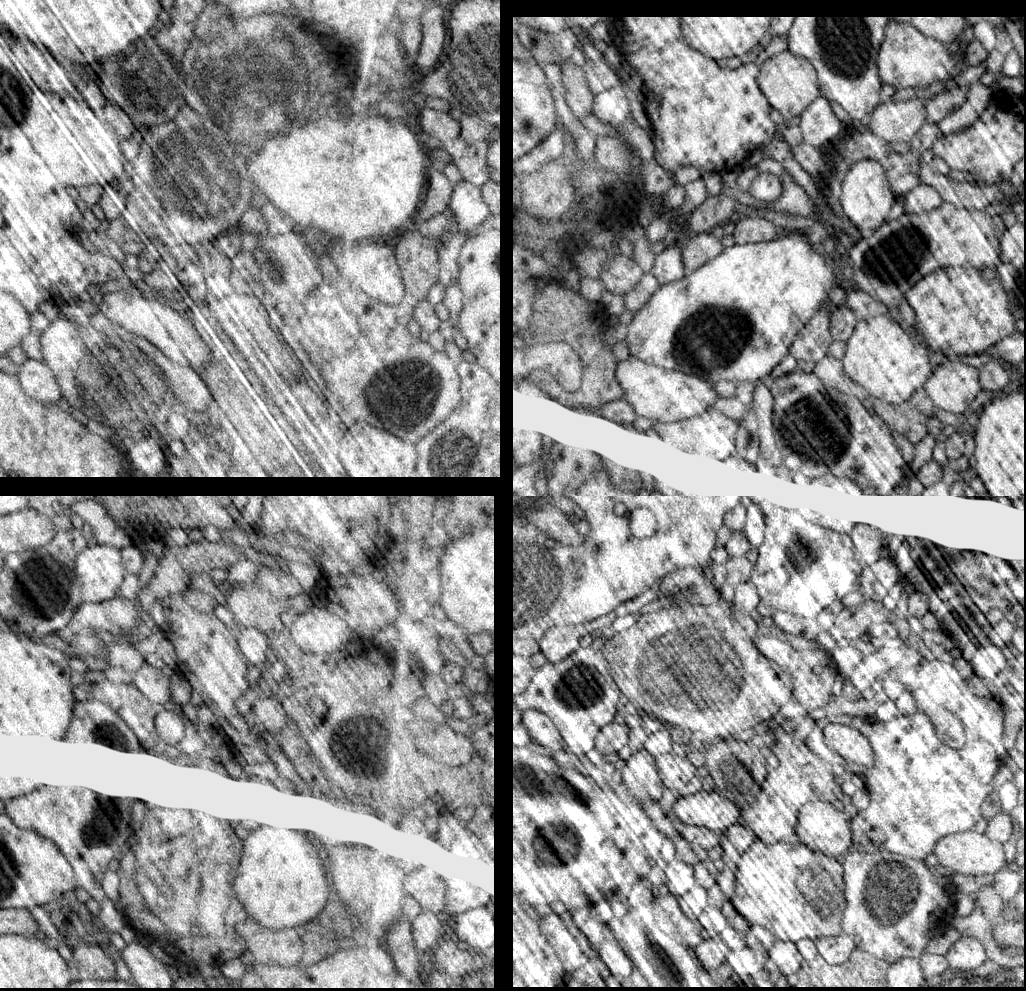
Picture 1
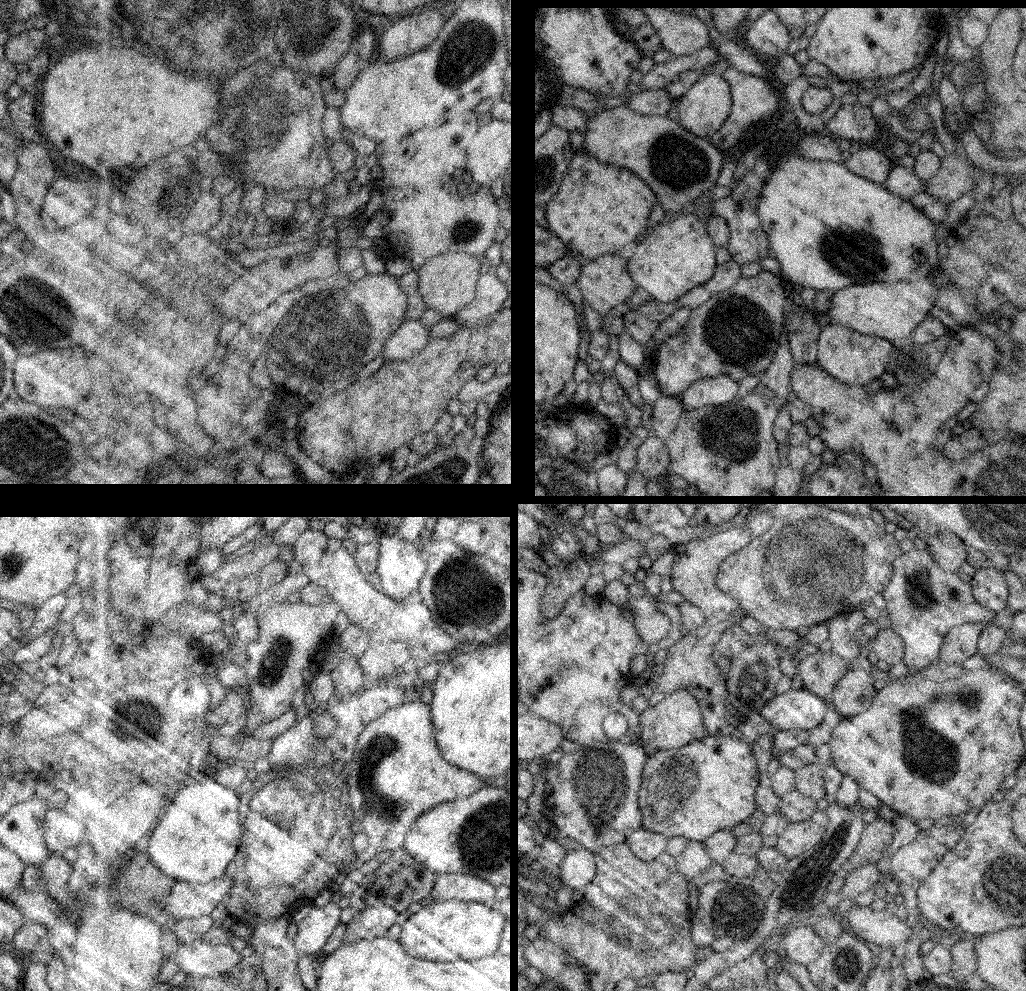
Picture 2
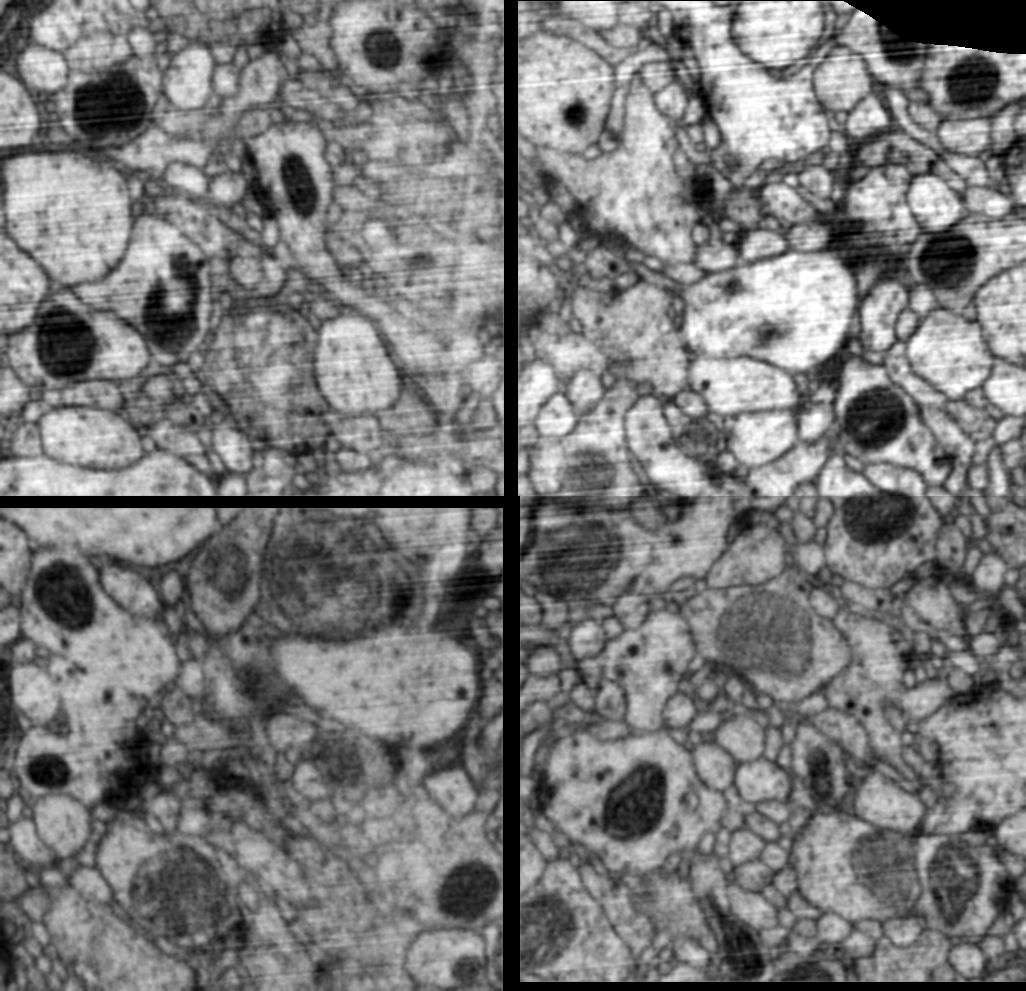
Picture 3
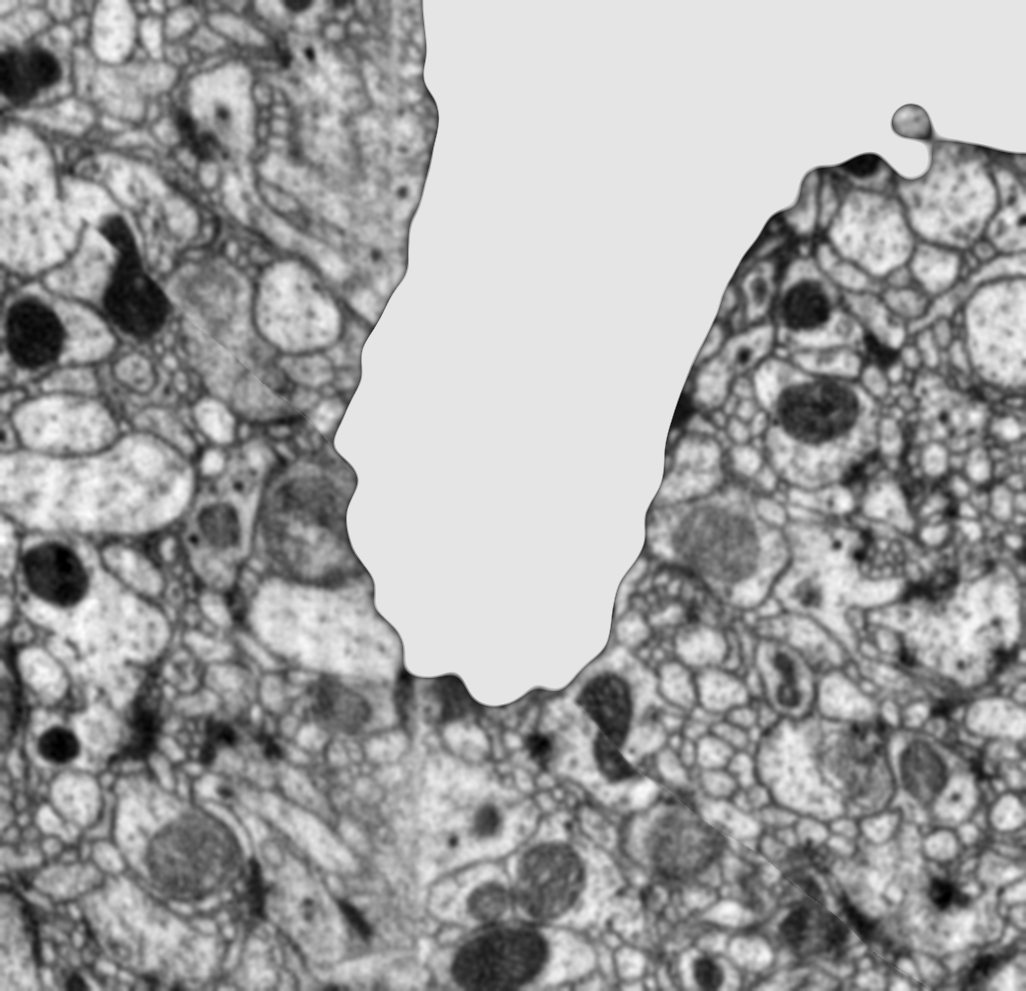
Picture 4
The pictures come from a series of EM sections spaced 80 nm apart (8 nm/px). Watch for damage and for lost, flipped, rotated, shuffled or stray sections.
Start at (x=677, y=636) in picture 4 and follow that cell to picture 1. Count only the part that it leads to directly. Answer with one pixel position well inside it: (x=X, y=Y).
(x=677, y=772)

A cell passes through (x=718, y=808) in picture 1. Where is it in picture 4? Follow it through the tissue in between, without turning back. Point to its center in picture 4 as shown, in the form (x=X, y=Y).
(x=719, y=692)

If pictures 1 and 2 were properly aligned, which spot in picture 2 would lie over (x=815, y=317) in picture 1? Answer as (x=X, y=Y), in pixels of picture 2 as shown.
(x=746, y=223)

